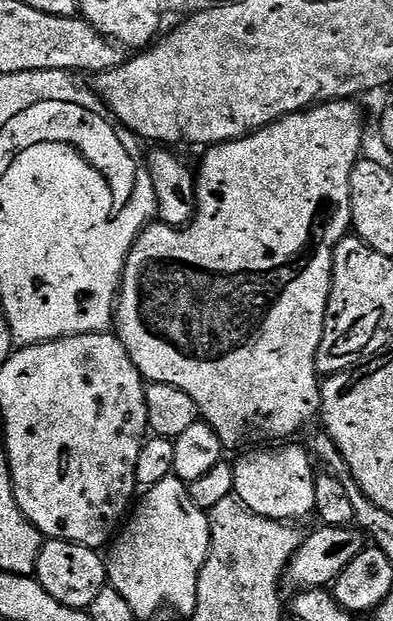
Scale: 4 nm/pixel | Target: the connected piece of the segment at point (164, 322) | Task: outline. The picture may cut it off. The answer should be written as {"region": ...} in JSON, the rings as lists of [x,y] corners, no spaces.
{"region":[[[355,100],[347,101],[325,101],[312,108],[304,110],[303,113],[291,113],[274,123],[270,123],[265,129],[257,129],[256,132],[248,134],[247,137],[239,137],[237,141],[223,141],[220,145],[213,145],[207,150],[208,153],[200,161],[200,169],[196,173],[196,218],[183,229],[175,229],[169,225],[159,223],[149,223],[136,237],[128,258],[124,264],[124,277],[120,280],[120,291],[116,302],[116,315],[114,318],[114,332],[126,347],[128,354],[138,367],[141,377],[145,382],[157,385],[166,383],[178,387],[178,391],[186,391],[190,399],[200,408],[200,417],[218,435],[218,439],[224,444],[225,450],[243,450],[245,447],[264,447],[269,443],[284,443],[292,437],[307,421],[317,420],[320,412],[320,386],[316,371],[316,352],[322,343],[322,331],[324,330],[324,320],[326,319],[326,307],[330,299],[330,287],[332,286],[332,250],[342,240],[349,236],[352,228],[352,200],[350,199],[350,175],[356,162],[361,160],[360,144],[364,141],[364,121],[360,118],[360,109],[356,106]]]}

